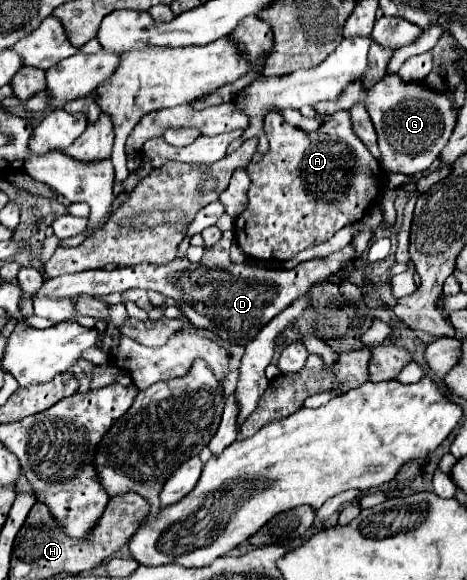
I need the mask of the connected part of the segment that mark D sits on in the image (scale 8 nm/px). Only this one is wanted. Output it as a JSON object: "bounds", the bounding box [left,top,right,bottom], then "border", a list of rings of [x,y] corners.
{"bounds":[39,232,355,344],"border":[[[223,232],[223,238],[211,248],[211,250],[205,250],[205,254],[203,254],[203,258],[201,258],[201,262],[199,264],[193,264],[193,262],[189,262],[187,258],[175,258],[173,262],[169,262],[169,264],[161,264],[161,266],[157,266],[157,264],[135,264],[135,266],[127,266],[127,268],[115,268],[115,270],[111,270],[111,272],[107,272],[107,270],[87,270],[87,272],[77,272],[77,274],[63,274],[63,276],[59,276],[59,278],[55,278],[55,280],[45,280],[45,284],[43,284],[43,288],[39,290],[39,294],[49,294],[49,296],[69,296],[69,298],[73,298],[73,296],[79,296],[79,294],[89,294],[89,296],[107,296],[107,294],[115,294],[115,292],[125,292],[125,290],[131,290],[131,288],[143,288],[143,290],[155,290],[155,292],[161,292],[163,296],[167,296],[167,298],[173,298],[177,304],[179,304],[179,308],[183,310],[183,314],[189,318],[189,322],[191,324],[195,324],[197,328],[207,328],[207,330],[213,330],[221,340],[225,340],[225,342],[229,342],[229,344],[247,344],[247,340],[251,340],[251,338],[255,338],[255,334],[259,332],[259,328],[263,328],[269,320],[273,320],[279,312],[283,312],[293,300],[297,300],[299,296],[303,296],[313,284],[321,284],[329,274],[337,274],[339,270],[341,270],[341,264],[343,262],[351,262],[351,260],[355,260],[355,252],[351,252],[351,246],[345,246],[341,252],[335,252],[335,254],[331,254],[331,256],[327,256],[327,258],[313,258],[313,260],[307,260],[307,262],[301,262],[299,266],[295,266],[295,268],[291,268],[291,270],[283,270],[283,268],[267,268],[267,266],[257,266],[257,264],[249,264],[249,262],[243,262],[243,264],[233,264],[231,260],[229,260],[229,252],[225,250],[225,234],[229,234],[229,232]]]}

